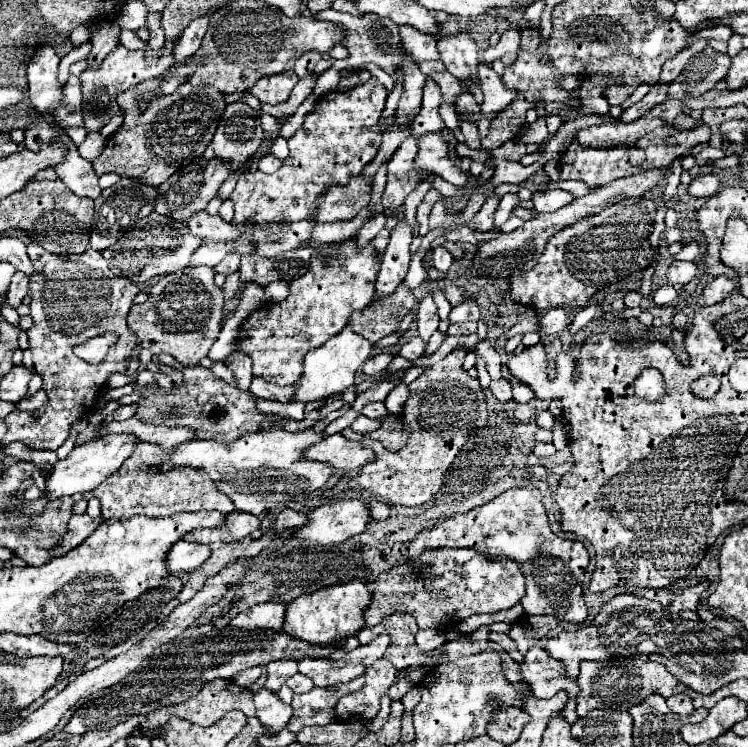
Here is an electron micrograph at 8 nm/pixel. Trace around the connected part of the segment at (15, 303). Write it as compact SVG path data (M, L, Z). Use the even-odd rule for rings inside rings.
M16 272L8 290L8 304L12 308L18 308L26 294L28 294L28 276L24 272Z

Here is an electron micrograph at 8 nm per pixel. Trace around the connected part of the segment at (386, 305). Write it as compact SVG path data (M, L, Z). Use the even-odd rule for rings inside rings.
M402 282L392 294L376 298L364 310L356 310L350 316L348 326L354 332L360 332L370 342L376 342L376 340L392 334L398 328L400 320L408 312L412 312L414 304L416 304L414 292Z

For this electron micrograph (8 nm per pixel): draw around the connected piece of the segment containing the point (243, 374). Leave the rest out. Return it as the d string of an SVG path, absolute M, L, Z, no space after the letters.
M234 348L232 354L224 360L224 364L236 374L238 388L248 390L250 388L250 380L252 380L252 360L248 358L248 354L244 354L238 348Z

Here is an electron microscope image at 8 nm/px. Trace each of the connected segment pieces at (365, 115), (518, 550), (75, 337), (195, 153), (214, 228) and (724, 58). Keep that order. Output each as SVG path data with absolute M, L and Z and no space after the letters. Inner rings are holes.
M370 78L370 82L358 88L348 92L328 92L320 98L316 108L306 116L302 128L288 140L290 156L274 174L264 176L262 172L248 172L242 176L242 188L238 178L238 184L230 194L234 202L232 222L242 224L250 218L256 222L306 220L308 226L304 232L310 232L312 202L316 196L328 190L328 186L346 182L352 174L360 174L360 170L376 156L380 146L378 118L384 110L386 96L386 88L376 78Z
M536 486L506 490L504 494L496 496L494 500L490 500L488 504L480 508L446 518L444 522L436 526L436 534L440 534L440 546L474 548L486 556L508 556L510 560L514 560L526 578L526 594L522 598L522 606L526 614L556 614L560 616L562 622L574 622L574 624L580 624L588 618L586 604L582 598L582 580L590 564L590 554L582 542L566 540L552 534L548 518L546 518L546 510L542 506L542 496Z
M30 240L28 256L34 266L30 278L30 316L34 324L28 330L28 342L34 354L34 368L44 376L42 386L48 390L50 400L48 406L40 410L14 410L8 414L4 418L8 432L2 442L20 440L36 450L56 450L70 436L70 426L94 408L96 396L104 388L108 376L126 372L124 360L136 344L134 334L126 326L126 314L132 306L132 298L138 294L138 286L126 276L112 274L106 258L92 248L84 254L54 254ZM104 332L114 332L118 342L110 346L100 364L88 364L72 352L74 346L102 336Z
M156 78L136 84L116 98L120 108L124 110L124 124L114 136L106 140L102 154L92 162L98 176L116 172L120 176L140 178L148 186L160 186L176 170L184 168L204 154L204 148L212 138L212 130L216 130L216 122L224 112L224 106L220 106L220 92L210 86L190 88L188 84L184 84L176 90L176 94L156 96L144 110L140 110L140 106L136 104L138 96L154 90Z
M204 210L192 214L188 220L186 220L188 228L192 230L192 234L204 238L204 240L212 240L212 242L218 242L218 240L236 240L240 230L238 226L234 226L232 222L226 222L222 220L220 216L212 216Z
M706 46L700 54L696 54L688 66L684 68L684 72L680 72L680 78L676 78L672 84L670 84L670 90L668 90L668 96L670 98L682 98L684 94L688 96L700 96L704 92L708 92L710 88L716 86L718 80L724 78L724 74L728 72L730 68L730 62L732 58L728 54L722 54L722 52L714 52L710 46Z

